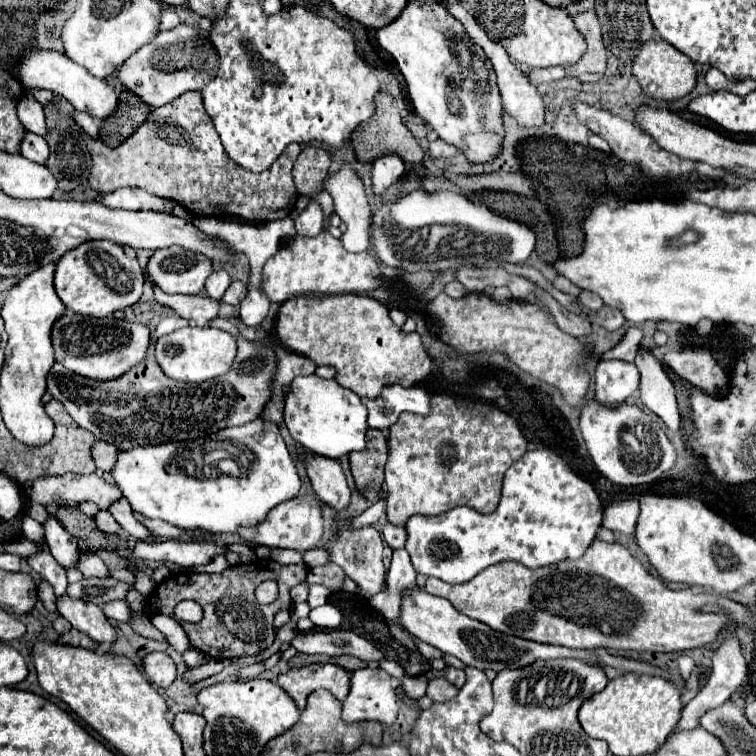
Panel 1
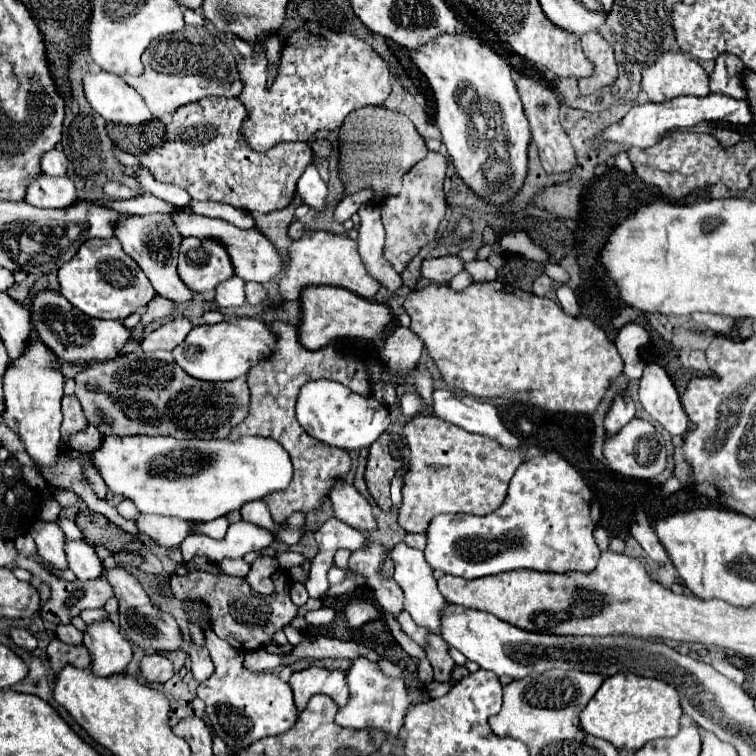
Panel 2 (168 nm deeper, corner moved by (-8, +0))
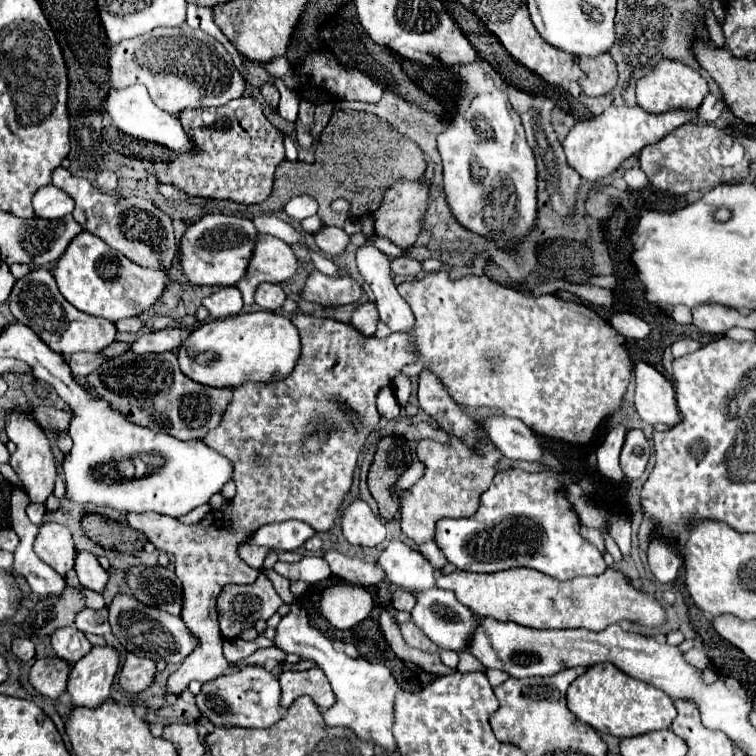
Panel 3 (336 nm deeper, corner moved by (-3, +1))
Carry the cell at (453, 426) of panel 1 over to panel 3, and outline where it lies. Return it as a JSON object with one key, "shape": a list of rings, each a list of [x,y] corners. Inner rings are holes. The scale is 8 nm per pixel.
{"shape":[[[448,434],[448,444],[434,440],[420,440],[416,446],[418,460],[426,466],[424,476],[410,488],[400,494],[400,526],[402,532],[422,544],[434,538],[434,526],[442,518],[464,518],[472,516],[478,510],[480,496],[486,492],[498,472],[496,464],[502,454],[496,446],[484,438],[478,442],[478,450],[472,450],[464,440],[454,434]]]}

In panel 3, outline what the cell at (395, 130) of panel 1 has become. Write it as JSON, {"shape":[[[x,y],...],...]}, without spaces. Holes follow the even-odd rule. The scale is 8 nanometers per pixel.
{"shape":[[[338,110],[332,114],[328,126],[322,130],[320,144],[316,150],[316,162],[306,164],[306,162],[286,162],[282,160],[276,168],[276,178],[274,178],[274,192],[270,198],[266,198],[262,204],[254,206],[242,206],[232,200],[206,200],[202,206],[204,214],[208,212],[222,212],[228,210],[232,214],[258,214],[258,212],[278,212],[282,210],[290,198],[308,194],[312,196],[320,210],[318,214],[322,216],[322,222],[326,226],[344,226],[346,216],[344,214],[334,214],[330,210],[330,202],[336,198],[344,198],[352,204],[352,214],[354,216],[366,216],[372,214],[380,202],[388,186],[398,180],[416,180],[424,174],[426,170],[426,160],[424,152],[420,146],[394,130],[386,120],[368,114],[368,112],[358,112],[358,110]]]}

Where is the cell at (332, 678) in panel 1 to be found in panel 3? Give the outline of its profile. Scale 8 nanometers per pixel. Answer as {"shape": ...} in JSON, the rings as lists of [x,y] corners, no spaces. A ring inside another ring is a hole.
{"shape":[[[312,668],[304,672],[294,672],[294,670],[282,672],[280,686],[282,686],[282,708],[290,708],[290,704],[304,694],[312,696],[320,710],[326,710],[336,702],[330,682],[326,680],[320,668]]]}

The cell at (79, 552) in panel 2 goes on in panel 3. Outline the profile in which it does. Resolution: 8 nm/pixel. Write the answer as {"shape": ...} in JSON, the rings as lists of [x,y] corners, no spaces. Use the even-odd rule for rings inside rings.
{"shape":[[[88,550],[76,552],[74,558],[74,570],[78,574],[78,580],[84,588],[90,588],[94,592],[102,592],[108,580],[108,572],[98,564],[96,556]]]}

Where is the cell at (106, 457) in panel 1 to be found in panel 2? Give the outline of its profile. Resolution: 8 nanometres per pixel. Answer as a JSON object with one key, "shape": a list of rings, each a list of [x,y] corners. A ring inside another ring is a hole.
{"shape":[[[89,423],[83,431],[71,435],[71,437],[67,439],[67,447],[75,449],[75,451],[79,451],[79,453],[89,453],[89,451],[97,449],[97,447],[101,445],[101,441],[103,441],[103,435]]]}

